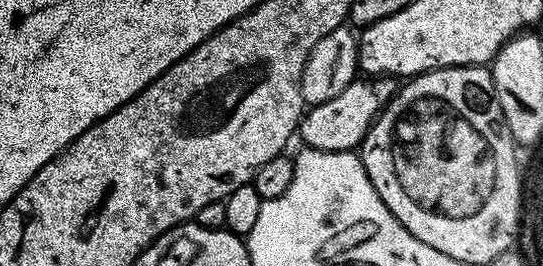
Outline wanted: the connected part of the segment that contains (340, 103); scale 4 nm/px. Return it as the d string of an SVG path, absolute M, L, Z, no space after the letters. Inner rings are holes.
M388 75L353 81L347 87L343 87L343 91L335 95L335 99L327 99L327 103L312 106L302 116L299 137L305 140L304 144L310 149L328 153L347 153L356 150L367 135L369 126L381 114L398 88L398 82Z

